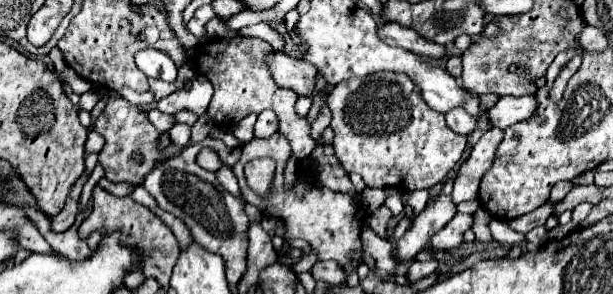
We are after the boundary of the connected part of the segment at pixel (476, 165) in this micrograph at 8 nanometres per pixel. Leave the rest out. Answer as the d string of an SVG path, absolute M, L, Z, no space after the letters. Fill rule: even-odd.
M498 127L488 129L480 141L474 145L470 157L460 165L458 175L454 179L452 189L452 201L468 201L478 199L478 183L482 179L482 173L490 167L490 161L494 159L494 149L502 141L502 131Z

